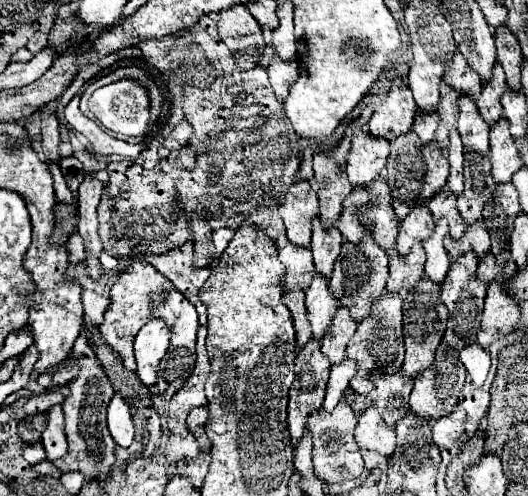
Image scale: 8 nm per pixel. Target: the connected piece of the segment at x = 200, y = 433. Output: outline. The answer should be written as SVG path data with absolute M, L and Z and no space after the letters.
M206 406L194 408L194 410L188 414L188 420L186 420L188 430L190 430L190 434L198 440L202 452L208 452L208 450L210 450L210 440L208 440L206 434L204 434L206 420L208 420L208 408L206 408Z

